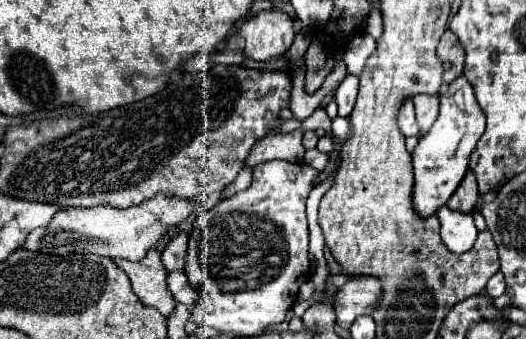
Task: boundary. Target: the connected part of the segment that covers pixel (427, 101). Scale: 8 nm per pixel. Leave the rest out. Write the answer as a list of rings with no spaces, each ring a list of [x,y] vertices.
[[[440,92],[436,94],[418,94],[414,98],[414,108],[416,108],[416,120],[420,126],[420,136],[424,136],[430,126],[434,124],[440,108]]]

